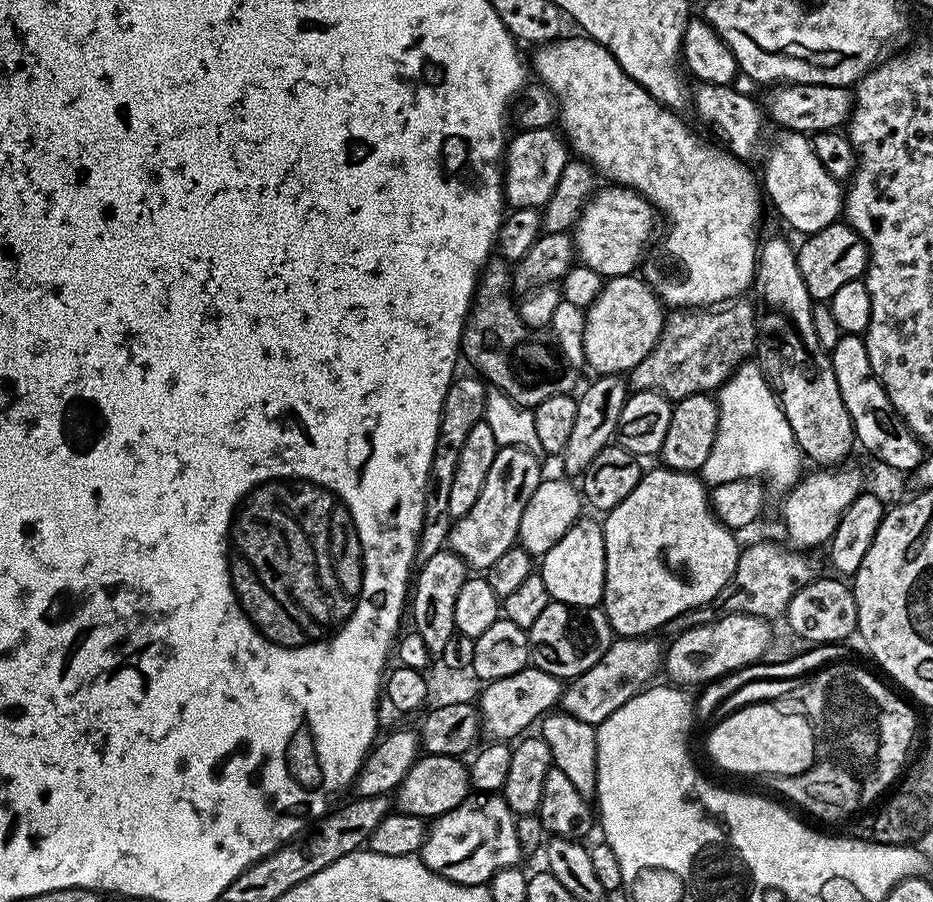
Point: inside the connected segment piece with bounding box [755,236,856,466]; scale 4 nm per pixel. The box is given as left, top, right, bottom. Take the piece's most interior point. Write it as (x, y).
(801, 369)

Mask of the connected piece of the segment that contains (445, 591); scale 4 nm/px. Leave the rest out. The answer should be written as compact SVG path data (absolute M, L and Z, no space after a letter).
M441 550L438 554L427 557L423 563L419 565L418 579L410 596L410 620L412 616L416 623L413 624L414 631L422 634L422 642L426 642L429 653L438 654L446 650L447 640L456 631L454 602L458 599L458 590L462 590L462 586L468 581L470 569L463 557L451 550Z

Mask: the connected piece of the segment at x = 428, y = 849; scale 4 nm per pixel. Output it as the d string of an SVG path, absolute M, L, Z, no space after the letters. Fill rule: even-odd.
M471 795L454 810L431 821L428 836L418 854L428 869L448 881L462 885L485 885L498 870L515 867L520 862L522 849L515 817L503 795Z

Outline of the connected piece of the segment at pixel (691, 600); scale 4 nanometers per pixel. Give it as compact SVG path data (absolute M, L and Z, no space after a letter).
M655 466L641 475L638 486L603 517L606 574L602 610L613 633L620 638L644 638L655 628L671 622L675 616L691 613L692 609L712 603L730 582L740 557L737 533L726 527L712 511L710 492L703 479L691 472Z

